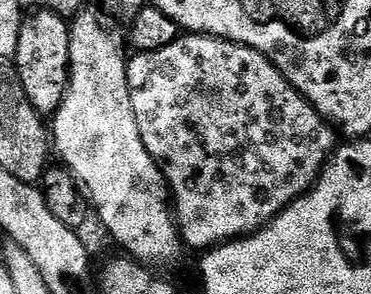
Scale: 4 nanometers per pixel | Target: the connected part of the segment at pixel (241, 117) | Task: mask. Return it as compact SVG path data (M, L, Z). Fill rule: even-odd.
M184 34L173 44L157 52L136 52L128 62L128 85L134 102L138 134L142 134L146 150L150 150L150 154L160 165L165 180L168 181L170 204L174 209L176 226L187 247L189 244L192 248L207 250L229 240L238 240L241 236L250 236L260 228L266 227L282 209L303 196L316 183L338 144L337 129L318 114L316 107L261 52L229 40L220 40L217 36Z

